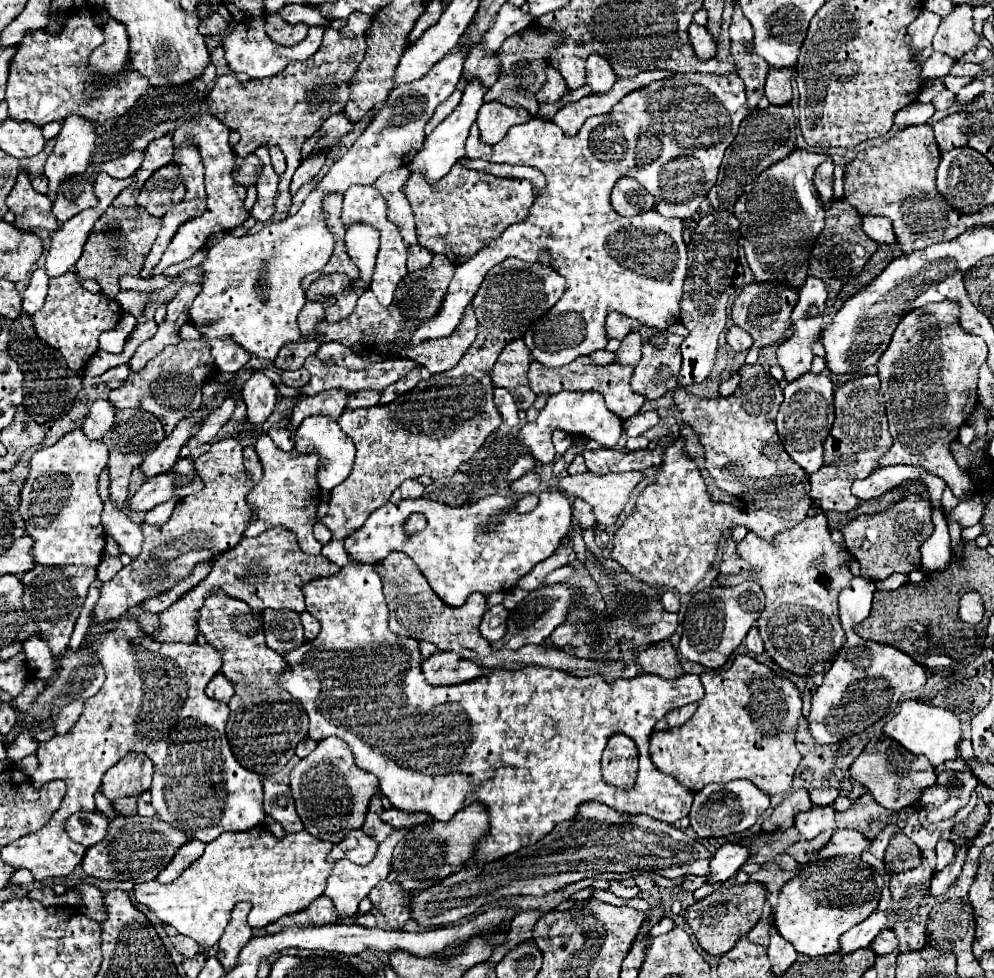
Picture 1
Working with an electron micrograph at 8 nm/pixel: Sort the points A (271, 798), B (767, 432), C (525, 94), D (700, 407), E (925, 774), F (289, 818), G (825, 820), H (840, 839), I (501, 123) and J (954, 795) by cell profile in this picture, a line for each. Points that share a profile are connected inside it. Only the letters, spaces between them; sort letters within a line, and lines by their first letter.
A F
B D
C
E
G
H
I
J

